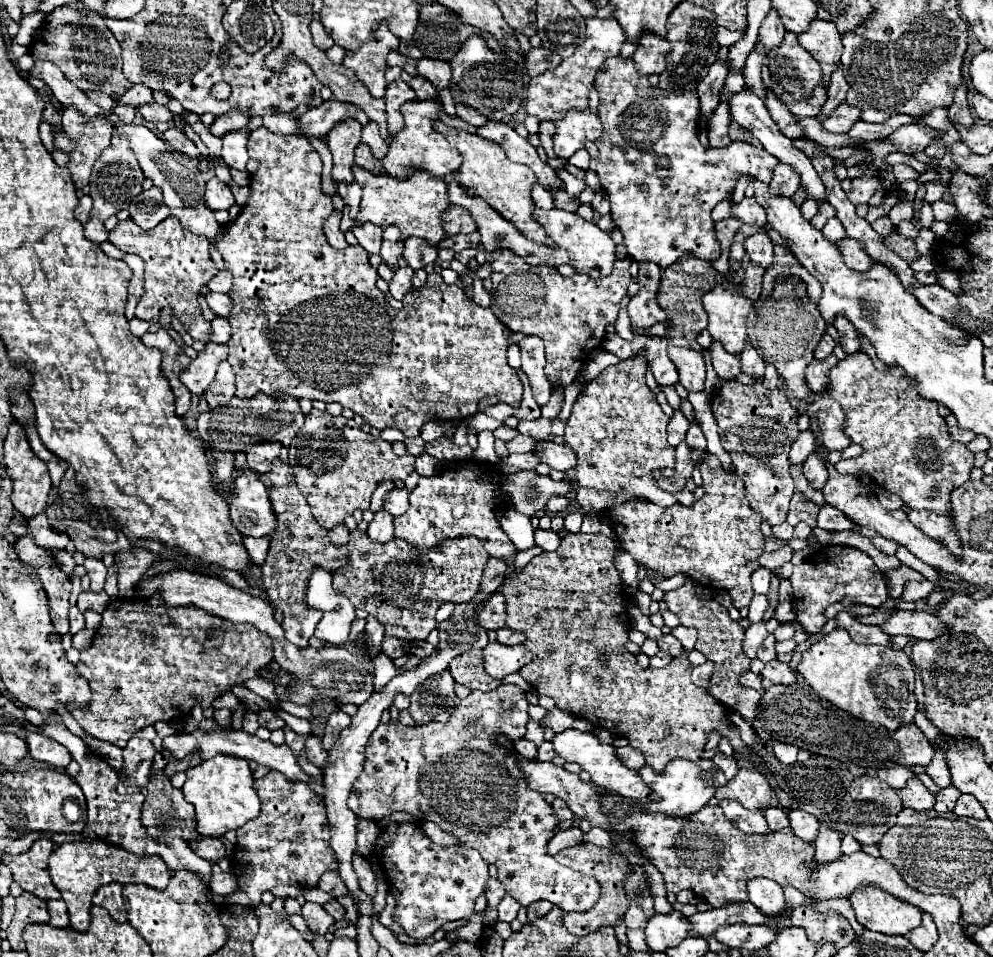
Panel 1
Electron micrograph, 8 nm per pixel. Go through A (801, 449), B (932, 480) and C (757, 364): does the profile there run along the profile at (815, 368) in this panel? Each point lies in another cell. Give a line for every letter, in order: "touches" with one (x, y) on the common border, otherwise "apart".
A: apart
B: touches (828, 379)
C: apart

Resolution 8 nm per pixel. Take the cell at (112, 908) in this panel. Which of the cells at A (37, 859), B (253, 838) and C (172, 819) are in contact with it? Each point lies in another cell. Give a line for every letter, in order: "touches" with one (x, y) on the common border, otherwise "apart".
A: apart
B: apart
C: apart

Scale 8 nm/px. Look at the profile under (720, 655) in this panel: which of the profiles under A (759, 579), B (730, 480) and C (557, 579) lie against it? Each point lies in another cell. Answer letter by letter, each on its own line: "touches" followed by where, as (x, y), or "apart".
A: apart
B: touches (691, 579)
C: touches (717, 701)

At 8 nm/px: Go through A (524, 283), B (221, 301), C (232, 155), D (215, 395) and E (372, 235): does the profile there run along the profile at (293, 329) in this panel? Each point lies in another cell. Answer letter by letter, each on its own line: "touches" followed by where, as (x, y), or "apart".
A: touches (500, 321)
B: touches (231, 304)
C: touches (247, 146)
D: touches (234, 375)
E: touches (363, 249)

